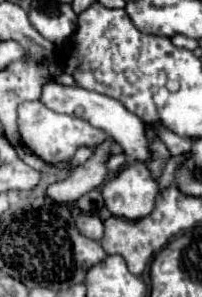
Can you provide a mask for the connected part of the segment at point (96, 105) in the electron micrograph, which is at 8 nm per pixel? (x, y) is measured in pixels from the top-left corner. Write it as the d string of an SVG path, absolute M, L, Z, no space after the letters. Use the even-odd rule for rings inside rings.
M48 78L42 84L40 102L44 106L48 106L50 110L54 110L54 112L82 118L82 120L90 122L92 126L104 130L112 140L118 140L118 144L122 144L122 150L124 150L126 156L130 156L134 160L140 160L140 162L146 162L150 158L148 138L144 134L146 130L144 130L142 120L136 114L132 114L130 110L126 110L124 104L120 104L118 100L108 98L108 96L102 96L102 94L92 92L92 90L86 90L86 88L80 88L80 86L62 86L54 78Z

